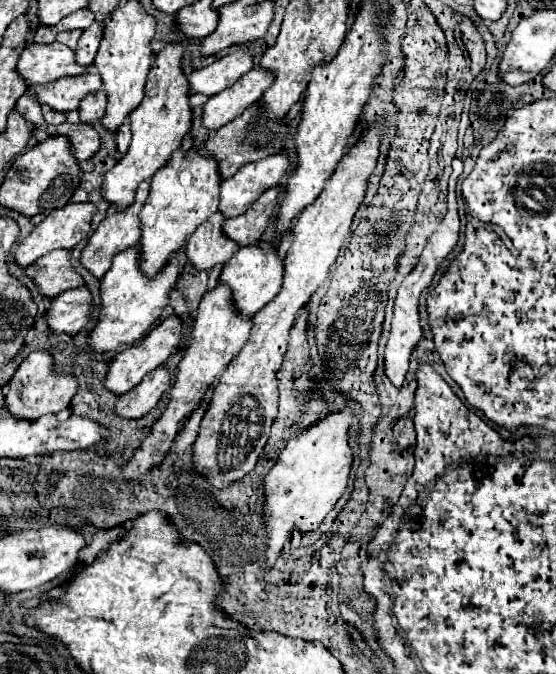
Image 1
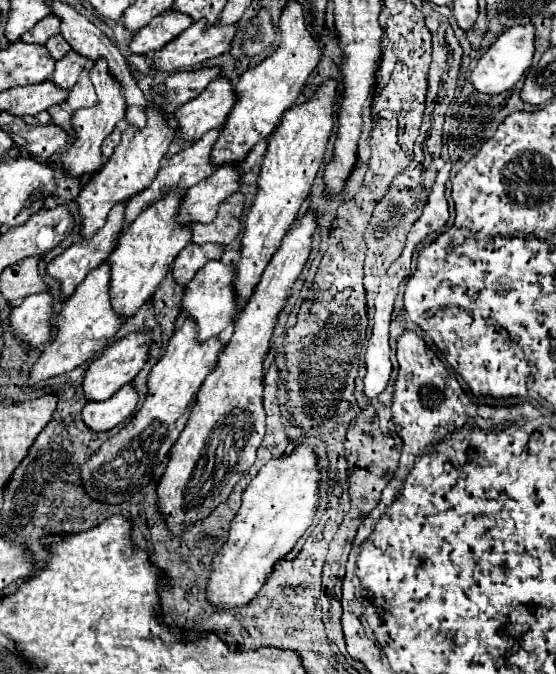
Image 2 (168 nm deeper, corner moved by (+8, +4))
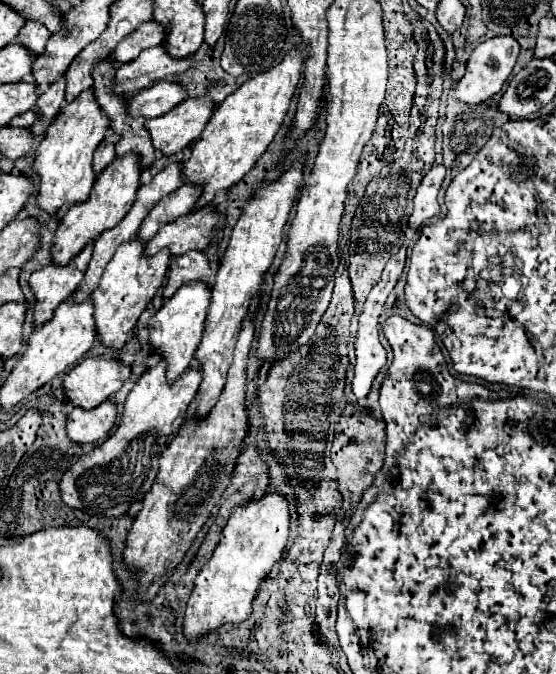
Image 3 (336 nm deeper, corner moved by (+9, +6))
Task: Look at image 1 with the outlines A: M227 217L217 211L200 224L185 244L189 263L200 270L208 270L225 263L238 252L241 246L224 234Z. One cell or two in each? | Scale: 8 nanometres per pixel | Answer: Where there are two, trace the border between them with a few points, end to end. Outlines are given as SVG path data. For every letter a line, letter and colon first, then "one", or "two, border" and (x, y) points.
A: one

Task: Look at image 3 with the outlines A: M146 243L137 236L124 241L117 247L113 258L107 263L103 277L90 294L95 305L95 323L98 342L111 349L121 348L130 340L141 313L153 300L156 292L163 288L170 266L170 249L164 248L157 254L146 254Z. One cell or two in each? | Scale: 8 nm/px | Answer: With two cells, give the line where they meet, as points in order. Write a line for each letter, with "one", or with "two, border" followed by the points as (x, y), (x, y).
A: one

